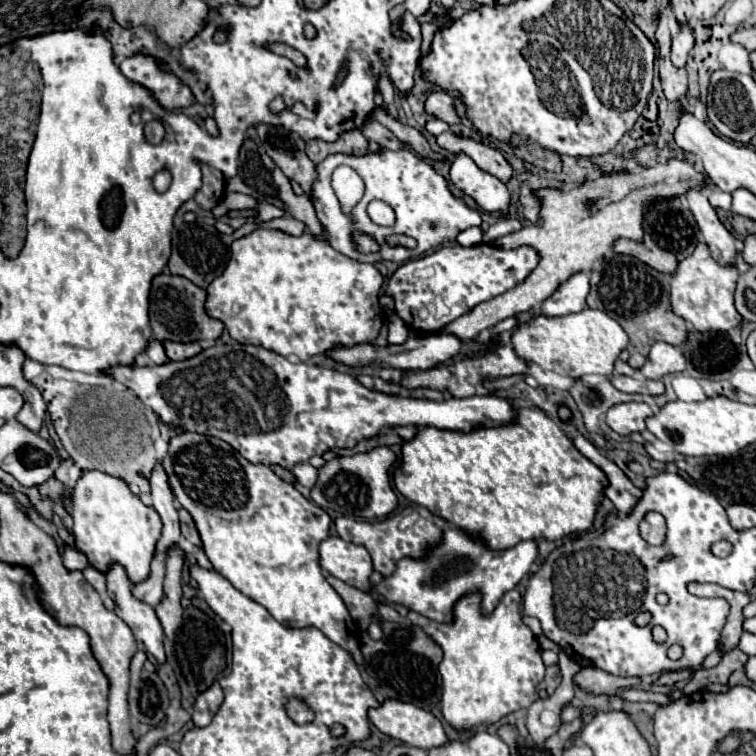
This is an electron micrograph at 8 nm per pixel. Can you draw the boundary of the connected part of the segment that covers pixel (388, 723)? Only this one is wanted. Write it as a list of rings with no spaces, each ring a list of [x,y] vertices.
[[[388,699],[380,707],[370,709],[368,719],[384,735],[412,747],[432,749],[448,741],[442,723],[430,711],[410,703]]]

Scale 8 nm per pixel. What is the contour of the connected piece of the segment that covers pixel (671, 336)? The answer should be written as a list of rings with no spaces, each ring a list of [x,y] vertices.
[[[610,253],[602,261],[598,261],[592,269],[590,277],[590,295],[588,295],[588,307],[600,309],[606,315],[610,315],[614,321],[620,323],[620,327],[628,333],[628,365],[634,369],[640,369],[648,357],[650,347],[656,341],[664,341],[670,345],[684,345],[686,343],[686,321],[682,317],[674,315],[670,309],[670,277],[644,265],[642,261]]]

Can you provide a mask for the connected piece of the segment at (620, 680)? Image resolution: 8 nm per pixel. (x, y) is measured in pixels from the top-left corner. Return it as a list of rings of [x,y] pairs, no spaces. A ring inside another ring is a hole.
[[[586,667],[582,671],[578,671],[572,677],[574,685],[580,687],[584,693],[588,695],[616,695],[616,691],[620,689],[638,689],[640,687],[640,679],[638,677],[614,677],[598,667]]]

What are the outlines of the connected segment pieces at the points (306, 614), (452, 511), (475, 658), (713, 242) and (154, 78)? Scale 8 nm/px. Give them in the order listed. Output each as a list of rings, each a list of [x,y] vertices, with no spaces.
[[[184,431],[170,441],[168,455],[162,459],[162,463],[176,499],[194,517],[204,543],[204,553],[210,559],[212,567],[222,577],[226,577],[240,593],[266,607],[278,623],[286,627],[320,629],[330,641],[346,649],[360,665],[362,653],[358,627],[354,625],[344,601],[324,579],[318,563],[318,545],[330,535],[330,515],[316,503],[310,503],[292,483],[276,477],[270,467],[252,465],[240,453],[234,453],[230,445],[214,437]]]
[[[518,409],[514,423],[498,429],[458,433],[424,427],[414,441],[402,445],[402,465],[394,471],[394,485],[408,501],[426,507],[466,535],[478,535],[474,539],[480,539],[486,549],[500,551],[526,539],[556,541],[570,533],[588,531],[604,499],[608,479],[602,469],[574,447],[550,417],[542,411]]]
[[[516,589],[504,595],[490,617],[480,613],[480,597],[470,595],[454,607],[454,623],[434,623],[414,611],[408,619],[422,627],[426,635],[444,651],[440,663],[444,719],[456,731],[468,731],[476,725],[498,723],[504,715],[530,707],[536,701],[536,685],[544,679],[544,663],[540,659],[540,645],[532,631],[522,623],[522,597]]]
[[[690,189],[686,199],[690,203],[690,211],[696,217],[700,233],[702,233],[706,245],[710,247],[714,261],[718,261],[720,265],[734,265],[734,261],[736,261],[736,239],[720,223],[714,207],[708,203],[708,199],[702,195],[702,191]]]
[[[134,55],[124,59],[120,63],[120,71],[128,81],[146,87],[168,111],[176,107],[190,107],[194,103],[190,89],[182,85],[172,73],[162,71],[160,65],[148,55]]]

